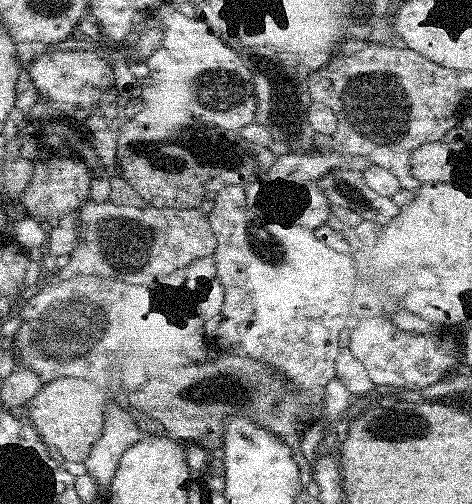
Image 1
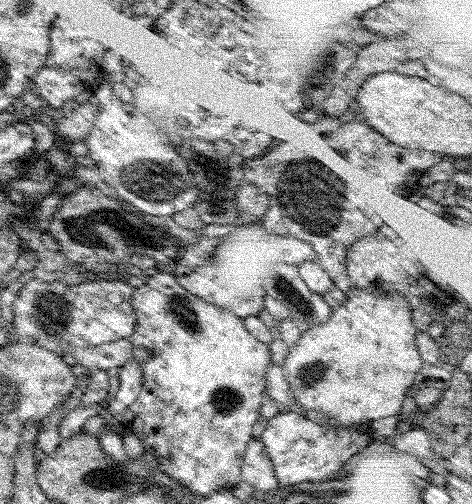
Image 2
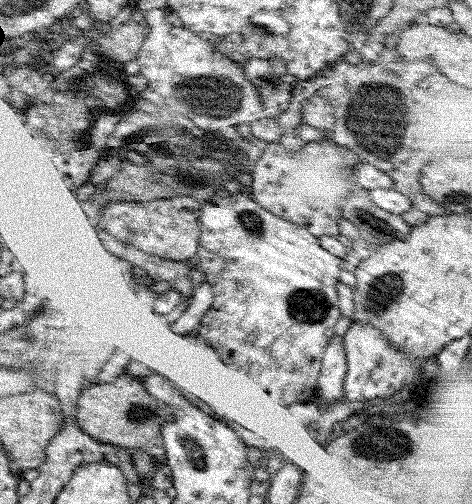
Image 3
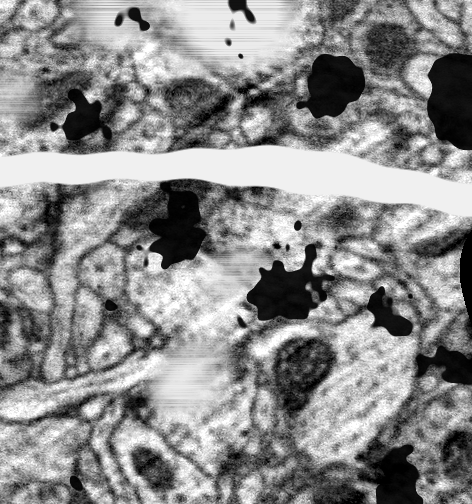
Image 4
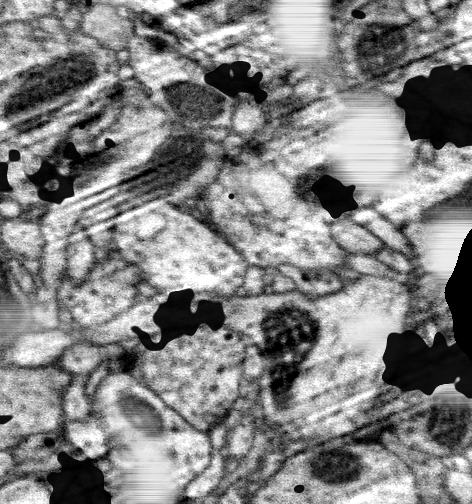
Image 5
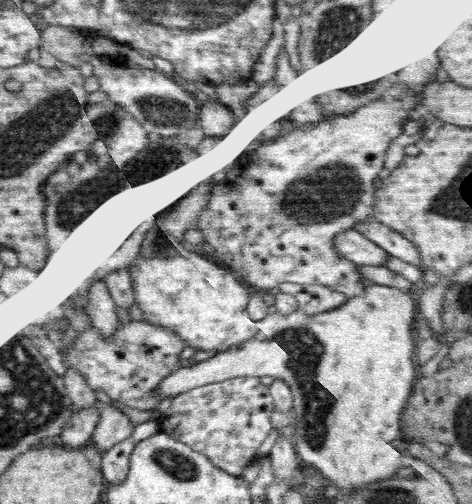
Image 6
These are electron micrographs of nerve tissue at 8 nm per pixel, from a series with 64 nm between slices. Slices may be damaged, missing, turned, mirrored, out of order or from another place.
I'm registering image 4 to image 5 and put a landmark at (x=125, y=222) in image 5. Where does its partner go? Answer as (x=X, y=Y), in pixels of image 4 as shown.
(x=132, y=257)

